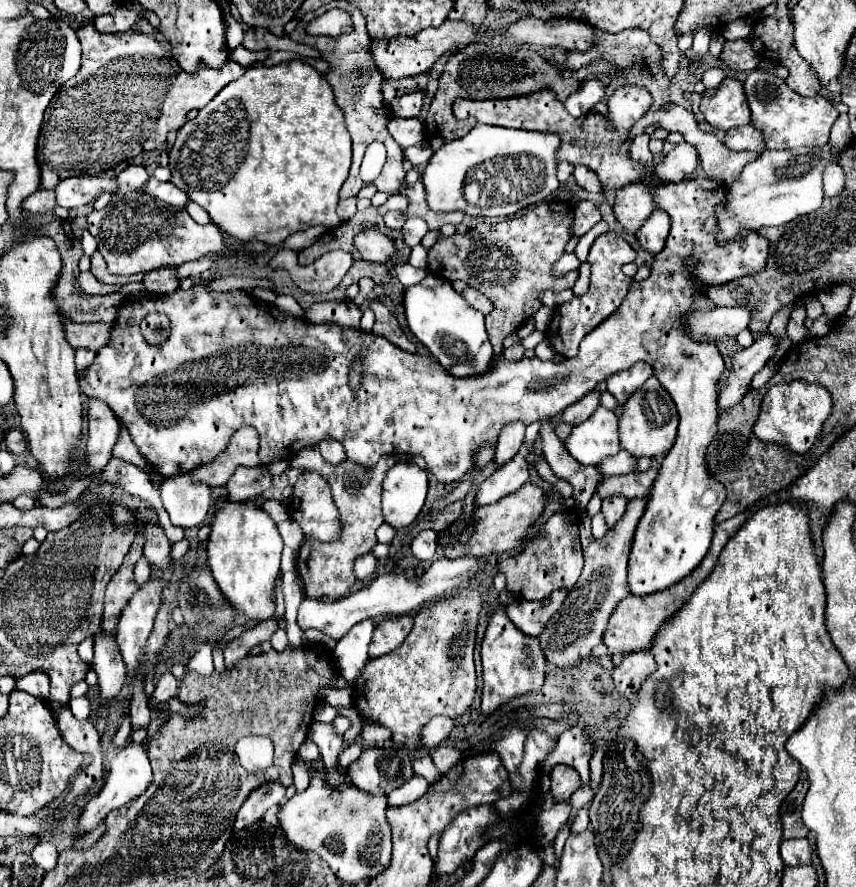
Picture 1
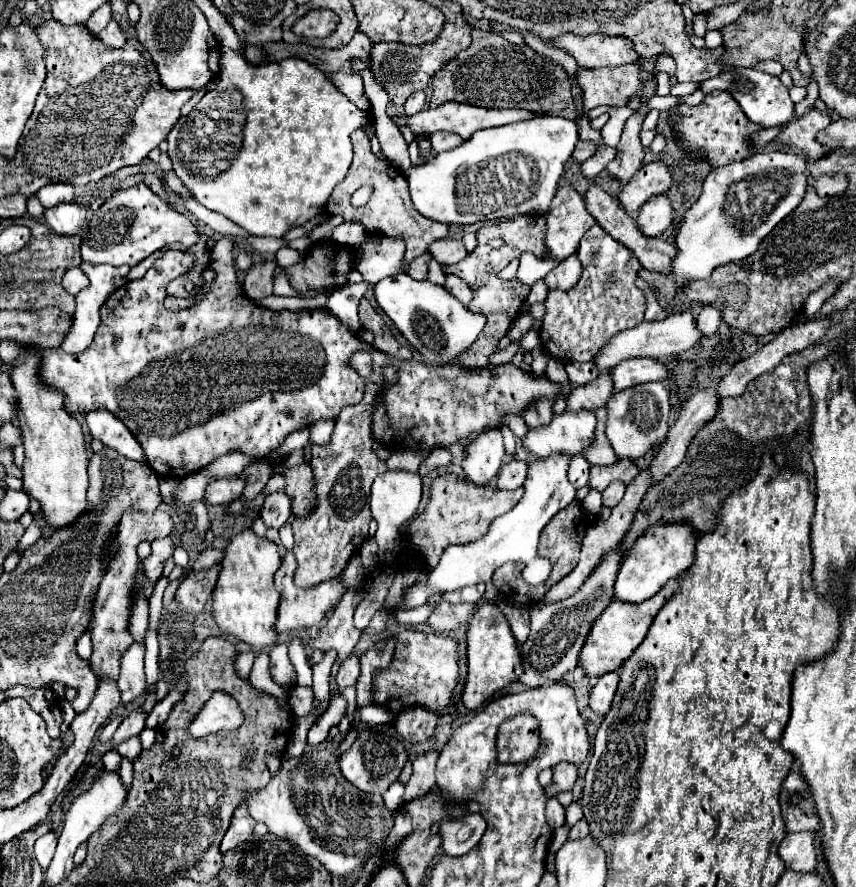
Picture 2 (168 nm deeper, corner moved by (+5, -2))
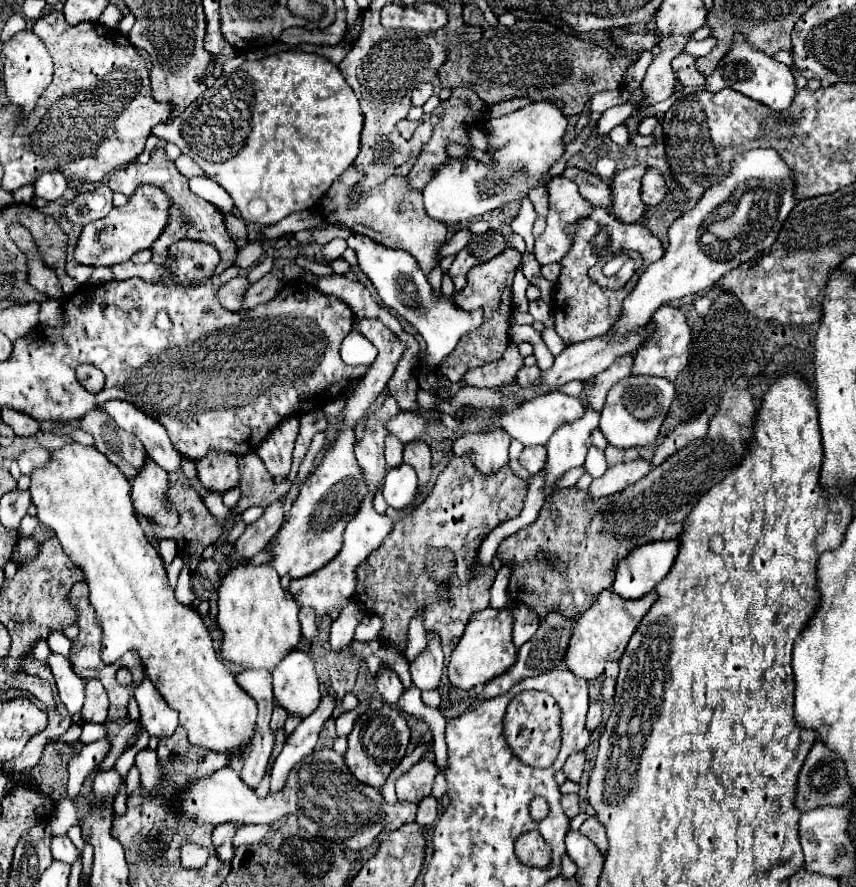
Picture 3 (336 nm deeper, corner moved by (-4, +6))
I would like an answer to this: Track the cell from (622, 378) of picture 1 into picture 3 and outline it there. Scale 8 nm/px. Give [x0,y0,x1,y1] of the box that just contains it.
[632,306,690,382]

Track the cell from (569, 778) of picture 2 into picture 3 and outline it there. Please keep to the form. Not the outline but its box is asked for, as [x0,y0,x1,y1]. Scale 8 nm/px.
[562,752,586,782]

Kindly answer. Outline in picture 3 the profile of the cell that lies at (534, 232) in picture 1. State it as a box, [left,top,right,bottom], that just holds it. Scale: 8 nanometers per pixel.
[438,248,520,382]

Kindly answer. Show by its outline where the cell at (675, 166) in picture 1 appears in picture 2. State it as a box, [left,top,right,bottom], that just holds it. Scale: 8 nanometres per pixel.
[619,160,673,214]

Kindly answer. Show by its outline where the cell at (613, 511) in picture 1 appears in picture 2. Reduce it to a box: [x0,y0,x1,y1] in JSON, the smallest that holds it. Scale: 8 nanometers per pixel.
[603,482,627,508]

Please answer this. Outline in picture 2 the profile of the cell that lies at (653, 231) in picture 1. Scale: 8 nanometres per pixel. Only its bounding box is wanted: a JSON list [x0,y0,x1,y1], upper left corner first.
[637,196,673,238]

